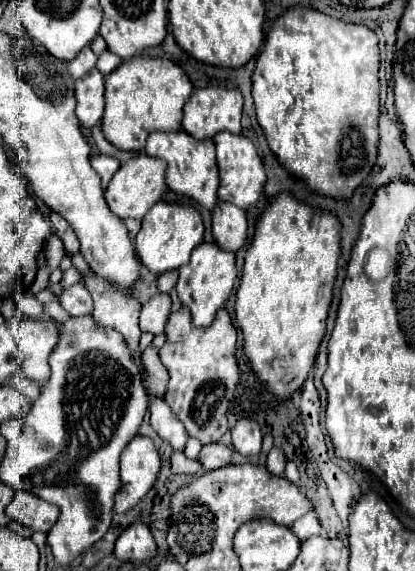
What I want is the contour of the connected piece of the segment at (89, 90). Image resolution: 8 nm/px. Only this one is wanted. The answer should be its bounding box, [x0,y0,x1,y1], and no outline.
[75,69,103,127]

